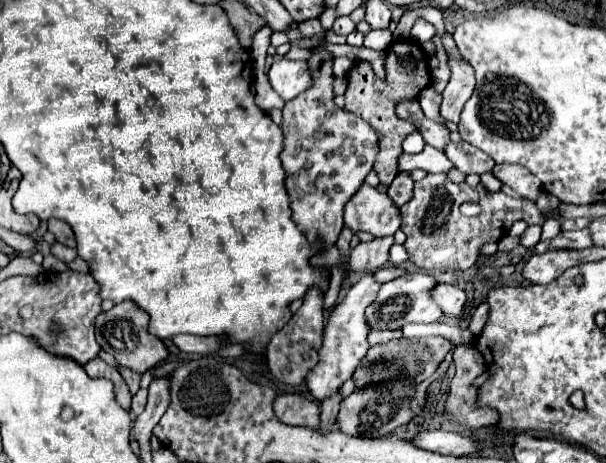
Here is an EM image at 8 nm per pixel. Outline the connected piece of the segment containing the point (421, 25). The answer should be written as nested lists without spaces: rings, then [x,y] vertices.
[[[418,18],[416,24],[414,24],[414,28],[411,29],[410,38],[422,44],[422,42],[428,42],[434,34],[436,34],[436,28],[430,22]]]

